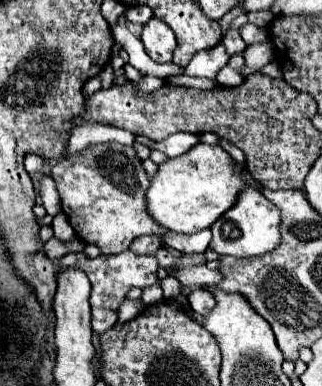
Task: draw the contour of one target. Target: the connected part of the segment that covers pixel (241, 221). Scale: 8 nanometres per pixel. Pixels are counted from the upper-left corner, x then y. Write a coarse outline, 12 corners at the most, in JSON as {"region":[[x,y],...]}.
{"region":[[257,189],[211,225],[209,249],[239,259],[281,243],[279,209]]}

